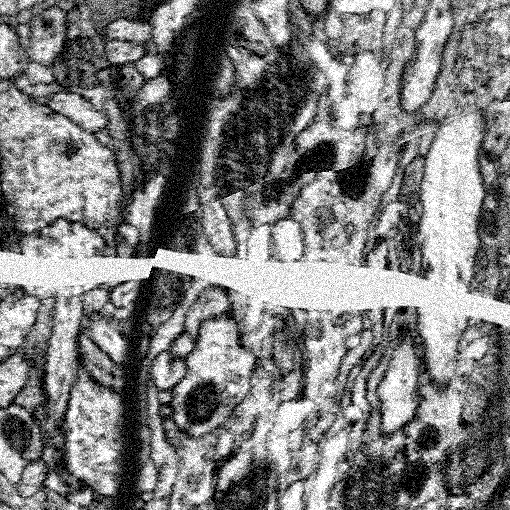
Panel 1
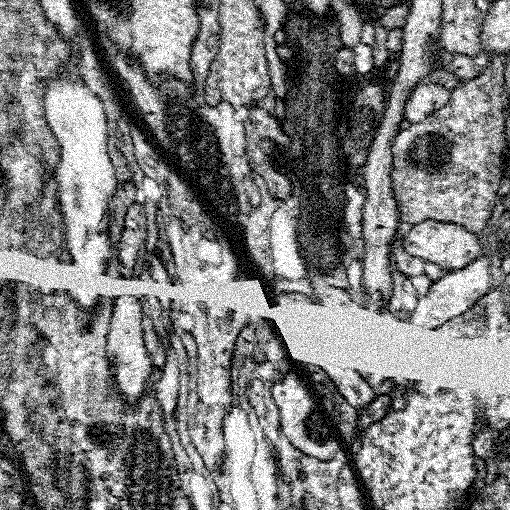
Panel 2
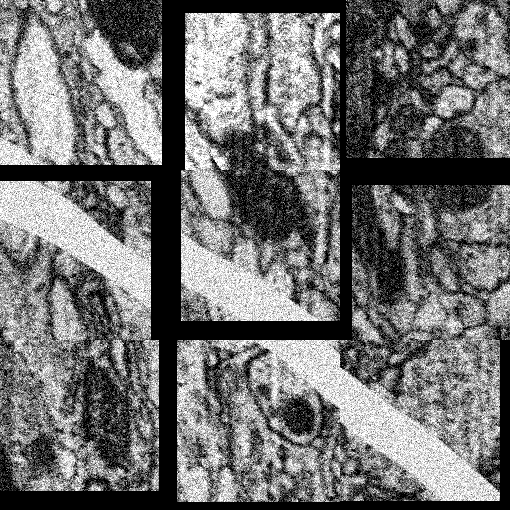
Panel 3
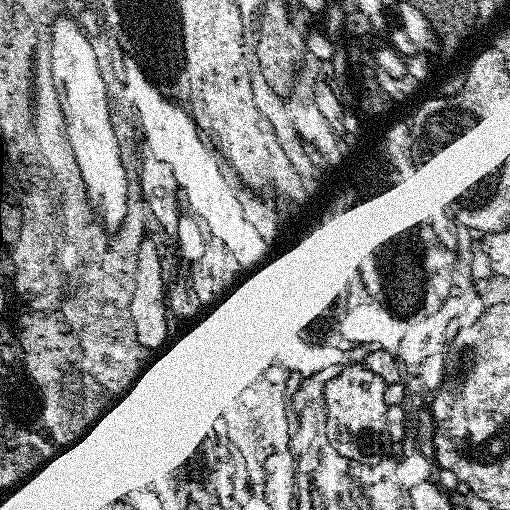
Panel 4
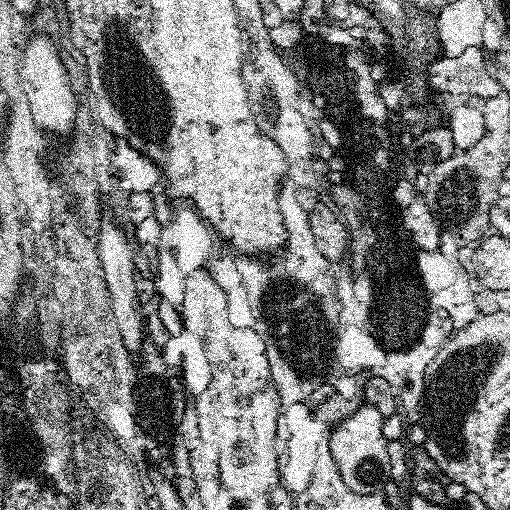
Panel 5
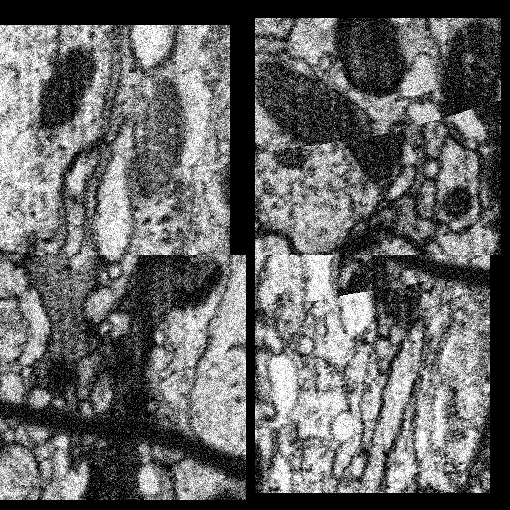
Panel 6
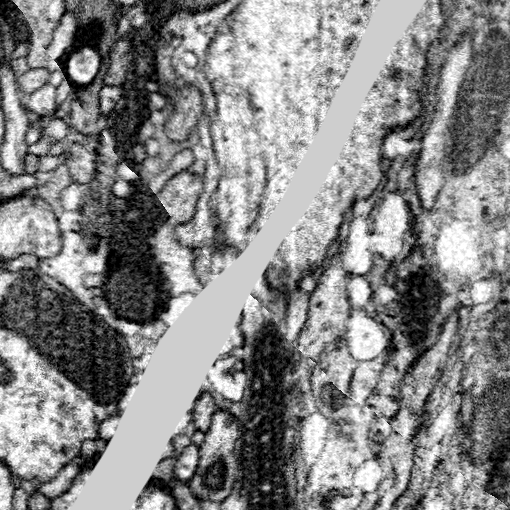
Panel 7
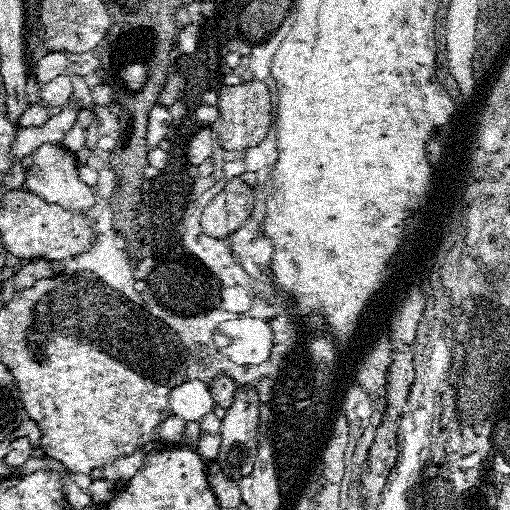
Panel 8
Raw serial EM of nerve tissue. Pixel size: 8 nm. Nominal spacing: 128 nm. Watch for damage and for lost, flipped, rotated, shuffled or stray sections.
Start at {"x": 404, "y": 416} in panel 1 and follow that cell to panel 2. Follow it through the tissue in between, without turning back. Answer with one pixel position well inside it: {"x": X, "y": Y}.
{"x": 132, "y": 366}

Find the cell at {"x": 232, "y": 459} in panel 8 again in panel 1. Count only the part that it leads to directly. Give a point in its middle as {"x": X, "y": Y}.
{"x": 219, "y": 370}

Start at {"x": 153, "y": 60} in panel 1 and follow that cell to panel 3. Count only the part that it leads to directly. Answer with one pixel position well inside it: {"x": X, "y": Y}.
{"x": 402, "y": 57}

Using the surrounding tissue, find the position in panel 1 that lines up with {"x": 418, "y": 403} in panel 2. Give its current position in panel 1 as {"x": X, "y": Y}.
{"x": 113, "y": 382}

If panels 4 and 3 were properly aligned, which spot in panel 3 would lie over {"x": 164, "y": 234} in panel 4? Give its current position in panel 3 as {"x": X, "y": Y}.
{"x": 93, "y": 193}

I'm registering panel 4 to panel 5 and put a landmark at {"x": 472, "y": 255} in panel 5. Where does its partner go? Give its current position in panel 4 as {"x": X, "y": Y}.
{"x": 484, "y": 235}

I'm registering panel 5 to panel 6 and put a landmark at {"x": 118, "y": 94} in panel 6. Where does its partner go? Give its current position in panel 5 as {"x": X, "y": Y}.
{"x": 89, "y": 116}

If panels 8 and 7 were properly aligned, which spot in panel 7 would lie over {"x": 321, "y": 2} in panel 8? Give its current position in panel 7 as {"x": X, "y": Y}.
{"x": 271, "y": 0}

